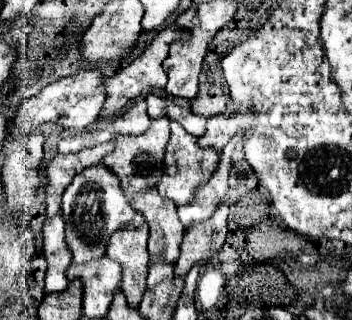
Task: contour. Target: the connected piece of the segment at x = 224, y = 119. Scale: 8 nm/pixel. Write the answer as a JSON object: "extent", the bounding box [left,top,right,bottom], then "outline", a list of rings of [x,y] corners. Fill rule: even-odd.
{"extent":[198,114,242,154],"outline":[[[220,114],[220,116],[214,116],[214,118],[208,118],[208,124],[206,124],[206,134],[198,140],[198,144],[202,148],[210,146],[214,148],[218,154],[222,154],[222,148],[234,138],[242,134],[242,124],[240,124],[240,118],[236,114]]]}

